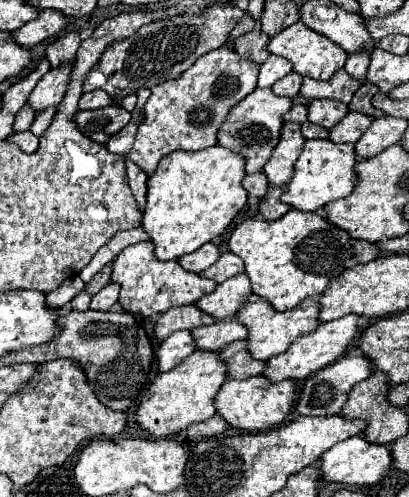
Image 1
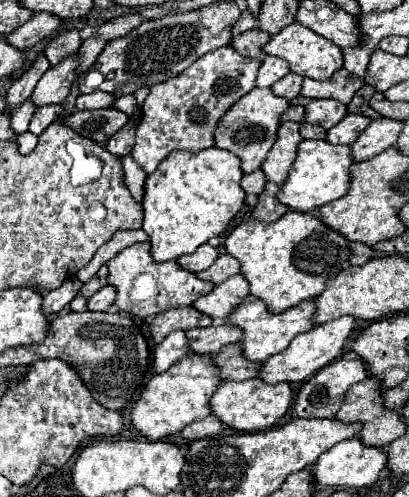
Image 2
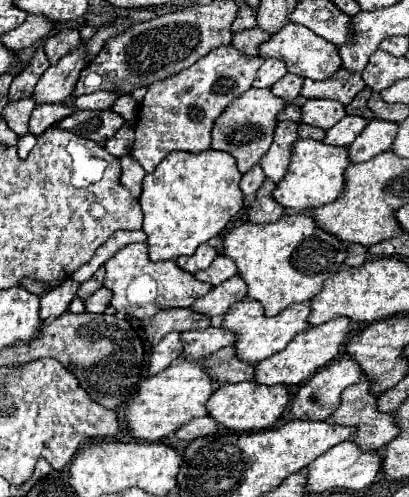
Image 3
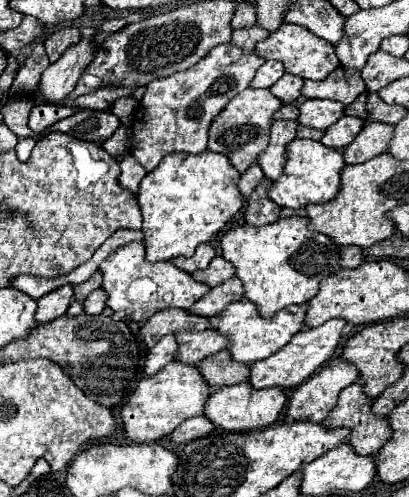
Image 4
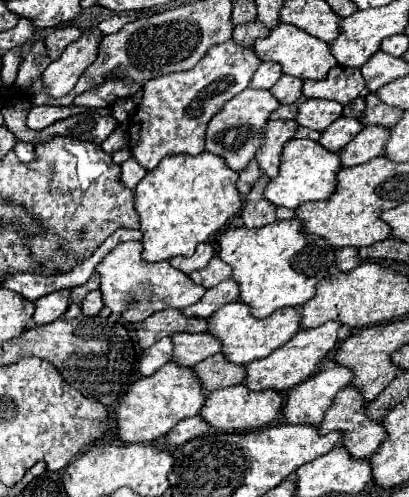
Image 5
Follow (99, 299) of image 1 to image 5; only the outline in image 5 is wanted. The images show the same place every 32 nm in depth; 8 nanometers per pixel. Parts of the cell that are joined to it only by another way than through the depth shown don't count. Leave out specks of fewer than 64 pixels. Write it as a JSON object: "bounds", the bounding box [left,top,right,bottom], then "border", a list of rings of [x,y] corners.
{"bounds":[82,290,104,316],"border":[[[92,290],[86,296],[86,300],[82,300],[84,316],[96,316],[96,314],[100,314],[102,308],[104,308],[104,302],[102,302],[102,292],[100,290]]]}

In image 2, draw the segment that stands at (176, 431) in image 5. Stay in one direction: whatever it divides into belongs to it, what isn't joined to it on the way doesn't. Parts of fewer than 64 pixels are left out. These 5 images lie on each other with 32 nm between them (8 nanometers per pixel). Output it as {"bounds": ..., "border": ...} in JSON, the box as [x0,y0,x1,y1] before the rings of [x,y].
{"bounds":[180,416,224,442],"border":[[[208,416],[204,420],[188,424],[188,428],[184,428],[180,434],[188,442],[192,442],[192,440],[200,440],[200,438],[206,438],[206,436],[214,436],[214,434],[218,434],[222,430],[224,430],[224,424],[216,416]]]}

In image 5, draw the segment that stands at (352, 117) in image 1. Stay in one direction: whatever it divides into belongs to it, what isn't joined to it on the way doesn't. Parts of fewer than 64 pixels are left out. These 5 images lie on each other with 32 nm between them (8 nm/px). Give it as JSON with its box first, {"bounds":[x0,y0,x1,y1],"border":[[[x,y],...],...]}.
{"bounds":[320,118,362,152],"border":[[[338,118],[336,122],[332,122],[332,126],[328,126],[324,132],[322,132],[322,138],[320,138],[320,144],[332,152],[338,152],[342,150],[360,130],[362,130],[362,122],[358,118]]]}

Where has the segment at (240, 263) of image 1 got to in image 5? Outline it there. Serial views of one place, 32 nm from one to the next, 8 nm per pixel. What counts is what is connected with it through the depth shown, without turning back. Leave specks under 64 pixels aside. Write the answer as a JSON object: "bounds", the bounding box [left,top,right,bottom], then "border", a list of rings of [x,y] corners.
{"bounds":[190,256,232,288],"border":[[[218,256],[210,260],[210,264],[204,268],[204,270],[196,270],[190,274],[190,278],[196,282],[196,284],[202,284],[206,288],[212,288],[216,284],[220,284],[222,280],[228,280],[232,276],[232,268],[220,260]]]}

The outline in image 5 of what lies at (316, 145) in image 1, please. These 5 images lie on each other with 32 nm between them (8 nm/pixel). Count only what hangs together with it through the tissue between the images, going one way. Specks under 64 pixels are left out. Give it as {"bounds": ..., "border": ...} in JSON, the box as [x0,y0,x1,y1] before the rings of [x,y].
{"bounds":[264,140,342,210],"border":[[[290,140],[282,152],[280,174],[274,180],[270,180],[264,196],[274,206],[286,206],[292,210],[306,204],[308,200],[310,202],[328,200],[336,192],[336,186],[338,186],[336,174],[340,168],[342,168],[342,162],[338,152],[330,152],[314,140]]]}

